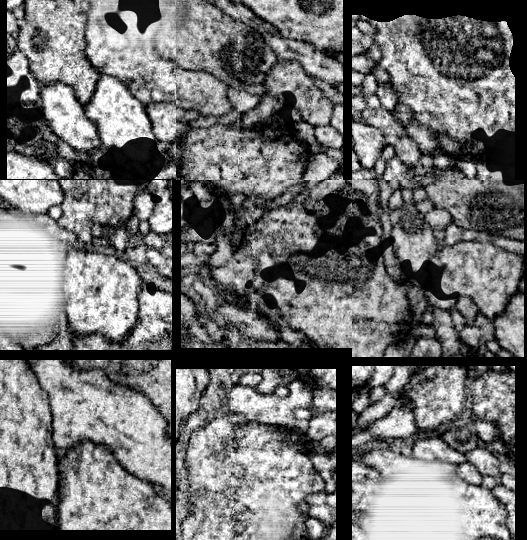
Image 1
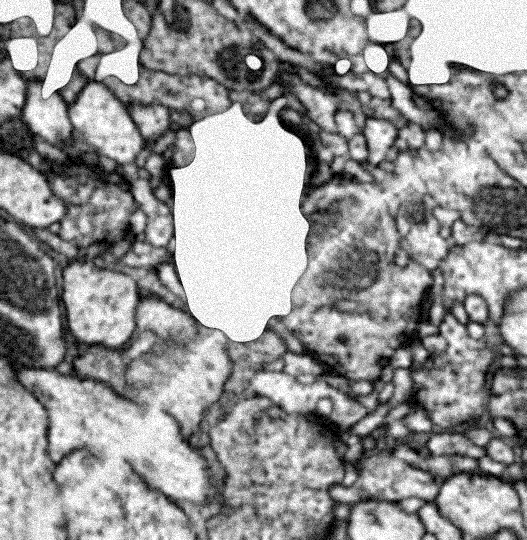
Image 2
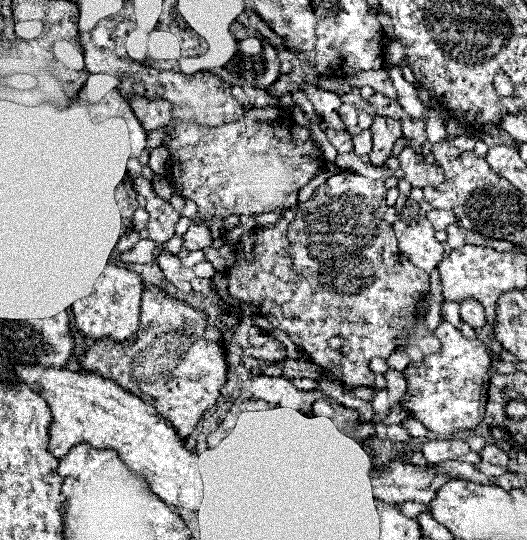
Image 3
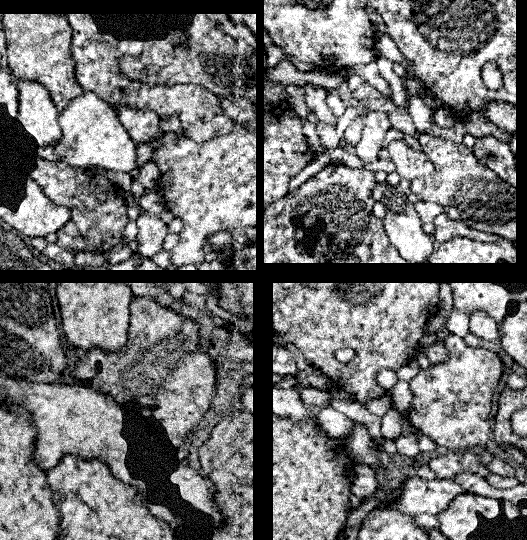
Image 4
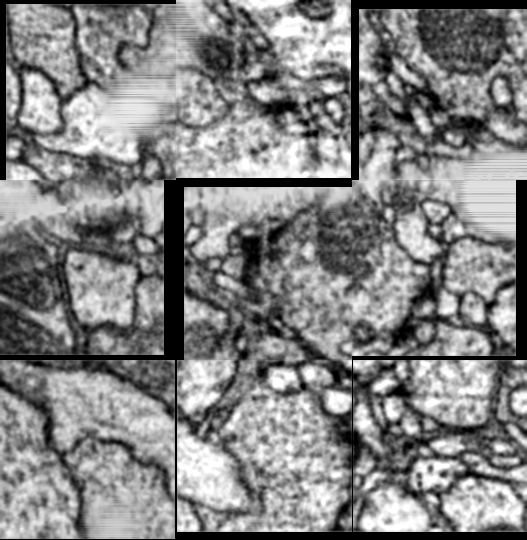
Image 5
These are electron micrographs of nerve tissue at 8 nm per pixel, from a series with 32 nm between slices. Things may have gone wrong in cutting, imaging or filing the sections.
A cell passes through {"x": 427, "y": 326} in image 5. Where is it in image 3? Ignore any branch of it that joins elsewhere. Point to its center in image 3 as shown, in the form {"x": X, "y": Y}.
{"x": 430, "y": 344}

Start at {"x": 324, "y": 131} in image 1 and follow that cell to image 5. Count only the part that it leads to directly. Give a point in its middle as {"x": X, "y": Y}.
{"x": 328, "y": 148}

